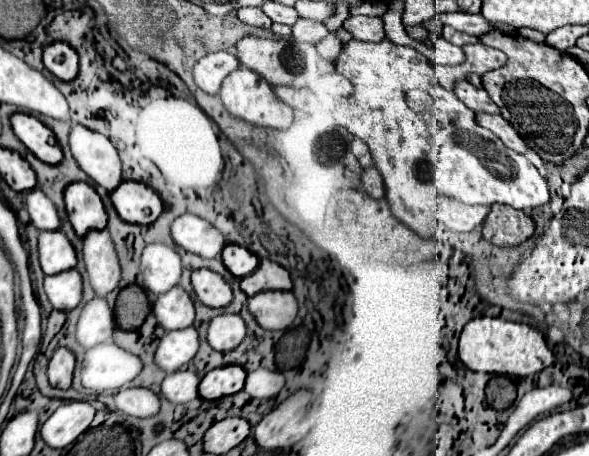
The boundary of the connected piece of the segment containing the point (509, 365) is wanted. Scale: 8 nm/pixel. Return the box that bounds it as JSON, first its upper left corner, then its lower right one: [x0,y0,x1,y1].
[459,318,555,376]

